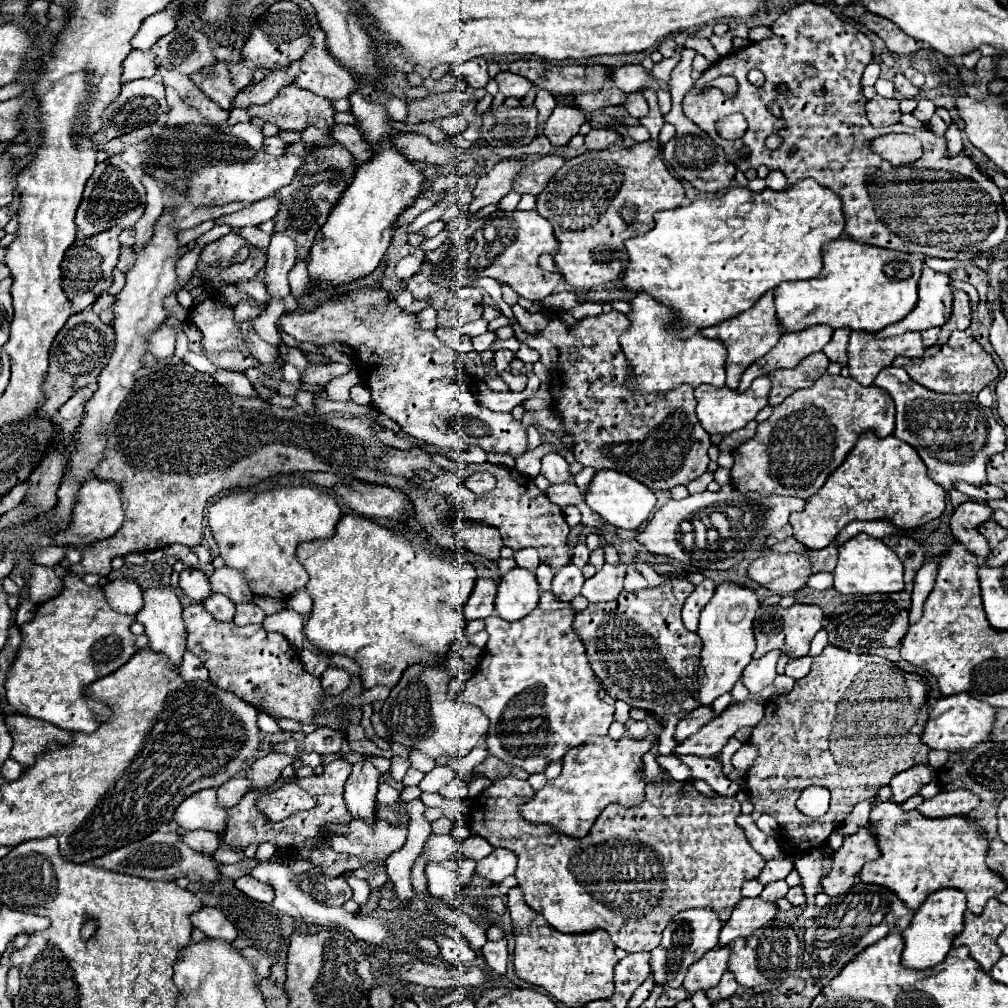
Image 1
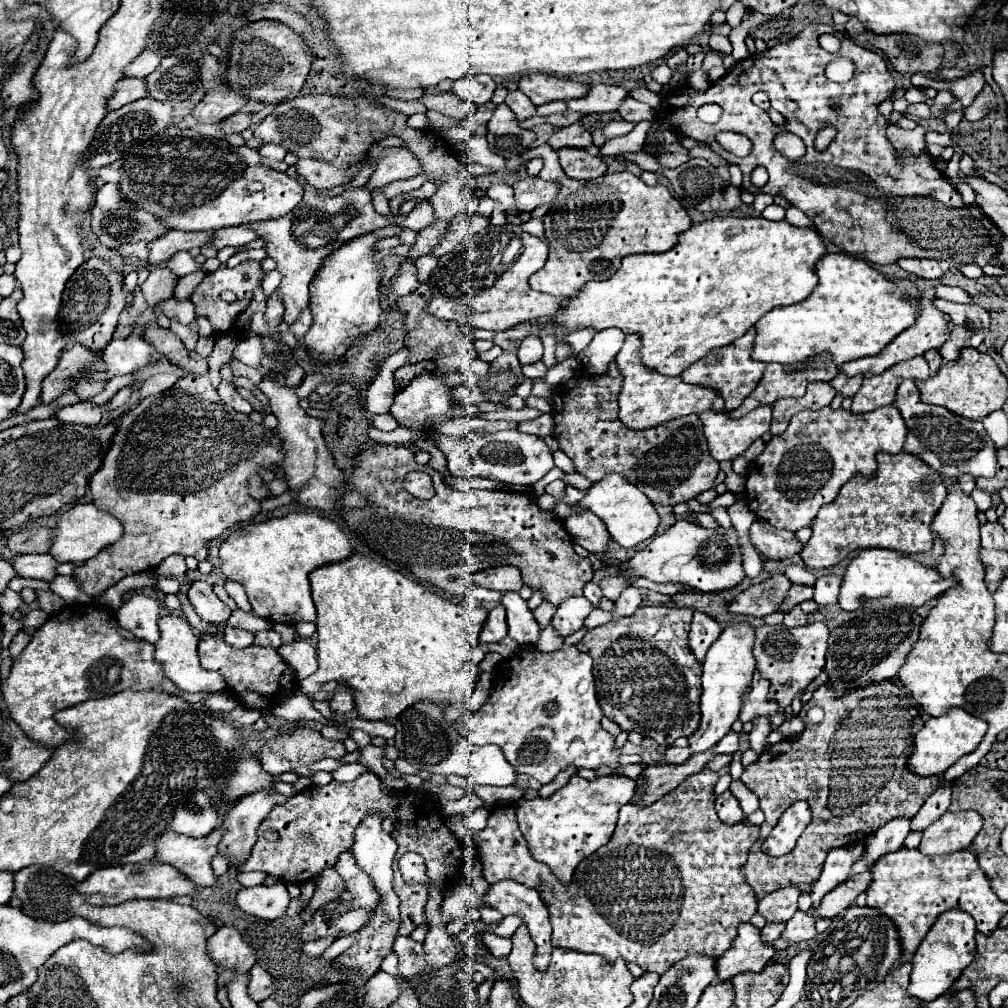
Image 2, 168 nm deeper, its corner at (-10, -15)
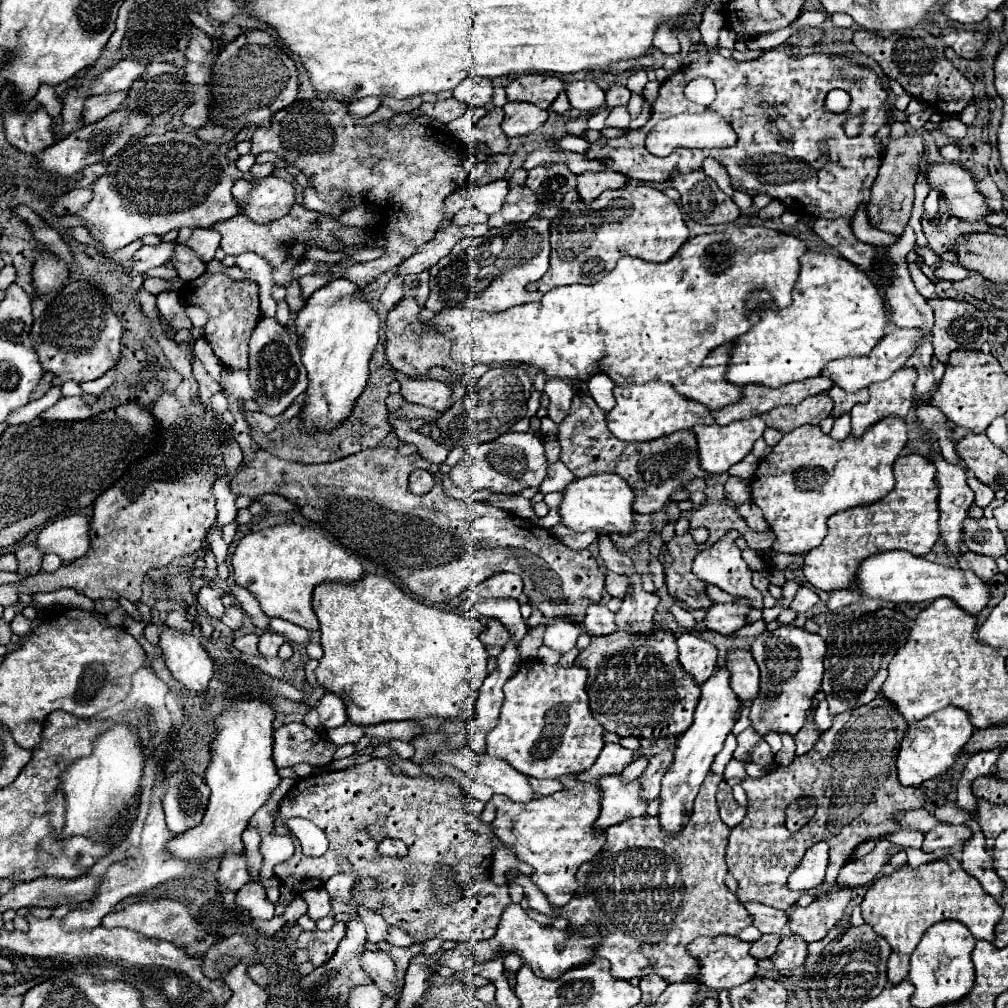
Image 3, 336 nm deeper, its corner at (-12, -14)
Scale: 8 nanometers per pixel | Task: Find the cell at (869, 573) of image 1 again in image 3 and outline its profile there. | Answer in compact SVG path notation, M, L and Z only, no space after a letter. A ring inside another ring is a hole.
M882 552L876 556L870 556L858 572L858 582L852 590L836 590L830 592L828 600L826 600L826 608L830 612L836 612L844 606L856 604L862 598L880 598L880 600L888 600L888 602L910 602L910 604L918 604L918 602L932 602L936 598L952 598L962 610L966 610L968 614L976 616L980 614L990 598L990 586L980 580L976 574L972 574L972 570L960 570L960 568L950 568L950 566L940 566L934 562L928 562L924 558L912 556L910 552Z

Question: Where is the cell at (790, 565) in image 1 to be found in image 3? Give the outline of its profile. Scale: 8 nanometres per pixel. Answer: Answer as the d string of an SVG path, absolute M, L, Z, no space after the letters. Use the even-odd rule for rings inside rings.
M740 598L734 604L714 604L704 616L704 626L718 634L734 634L744 626L750 610L752 606L746 598Z

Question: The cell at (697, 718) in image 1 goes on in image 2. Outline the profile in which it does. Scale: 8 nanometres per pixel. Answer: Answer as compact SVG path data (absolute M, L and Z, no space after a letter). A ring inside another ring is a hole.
M680 737L672 747L666 749L664 753L664 761L666 763L684 763L690 757L690 743L688 737Z

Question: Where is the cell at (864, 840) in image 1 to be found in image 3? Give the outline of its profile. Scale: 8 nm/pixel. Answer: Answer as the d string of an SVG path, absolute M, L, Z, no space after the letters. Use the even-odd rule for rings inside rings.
M834 888L816 898L806 908L796 906L788 914L790 932L804 938L804 942L808 944L822 940L828 934L828 930L844 916L846 906L850 904L850 894L852 890L848 888Z

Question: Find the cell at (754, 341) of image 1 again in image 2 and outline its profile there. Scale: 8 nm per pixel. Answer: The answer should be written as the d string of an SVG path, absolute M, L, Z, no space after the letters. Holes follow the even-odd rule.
M752 327L746 335L742 335L740 339L736 339L734 343L726 345L726 347L718 347L714 351L710 351L702 361L698 363L692 363L684 373L682 373L682 379L686 383L698 383L698 385L708 385L708 387L714 387L716 391L720 391L720 395L724 397L726 401L726 409L732 411L736 407L740 407L740 403L754 391L754 387L758 385L762 373L764 373L764 367L766 363L758 363L754 359L750 359L750 351L752 351L752 345L754 345L754 335L756 335L756 329Z

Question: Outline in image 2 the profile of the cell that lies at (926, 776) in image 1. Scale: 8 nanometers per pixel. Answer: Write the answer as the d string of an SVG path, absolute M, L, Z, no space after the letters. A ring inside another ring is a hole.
M892 819L890 823L886 823L886 827L880 827L874 835L868 835L864 841L866 853L852 865L852 875L866 871L884 853L896 851L898 847L902 847L910 831L910 821L912 819Z

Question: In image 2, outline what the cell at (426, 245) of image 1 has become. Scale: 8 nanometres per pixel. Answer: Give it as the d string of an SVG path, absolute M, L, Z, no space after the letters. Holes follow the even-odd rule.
M426 255L426 257L416 259L414 265L416 265L416 271L418 271L418 281L420 283L424 283L430 277L432 269L436 267L436 263L438 263L438 257L432 257L432 255Z

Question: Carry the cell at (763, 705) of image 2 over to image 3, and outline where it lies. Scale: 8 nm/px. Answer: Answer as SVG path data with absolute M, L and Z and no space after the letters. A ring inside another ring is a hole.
M734 650L726 656L730 688L742 700L754 700L760 688L760 670L748 650Z

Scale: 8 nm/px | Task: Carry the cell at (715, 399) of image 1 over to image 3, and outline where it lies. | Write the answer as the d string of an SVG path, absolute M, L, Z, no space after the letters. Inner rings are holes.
M760 416L748 418L748 420L738 420L732 422L728 426L694 426L694 434L696 434L696 442L698 442L698 458L700 458L700 468L708 474L724 474L728 472L730 466L734 466L736 462L740 462L746 454L752 452L754 442L762 436L762 432L766 430L766 424Z

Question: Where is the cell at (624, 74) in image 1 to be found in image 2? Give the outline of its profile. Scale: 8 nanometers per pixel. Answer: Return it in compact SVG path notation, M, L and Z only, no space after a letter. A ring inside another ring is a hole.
M598 83L590 87L586 97L568 101L568 109L578 113L614 113L626 101L626 97L630 97L630 91L624 87Z

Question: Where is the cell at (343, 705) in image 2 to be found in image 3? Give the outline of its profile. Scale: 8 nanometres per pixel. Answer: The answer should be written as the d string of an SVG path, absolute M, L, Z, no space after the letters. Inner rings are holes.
M326 692L322 696L322 700L318 702L316 710L320 714L320 722L322 722L324 728L338 728L338 726L348 722L344 702L336 694L332 694L332 692Z

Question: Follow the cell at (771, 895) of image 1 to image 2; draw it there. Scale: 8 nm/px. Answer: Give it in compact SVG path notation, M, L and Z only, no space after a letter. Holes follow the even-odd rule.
M770 921L770 923L766 923L766 927L762 929L762 937L764 937L764 941L774 943L774 941L780 937L782 927L786 927L786 923L782 923L782 921Z

